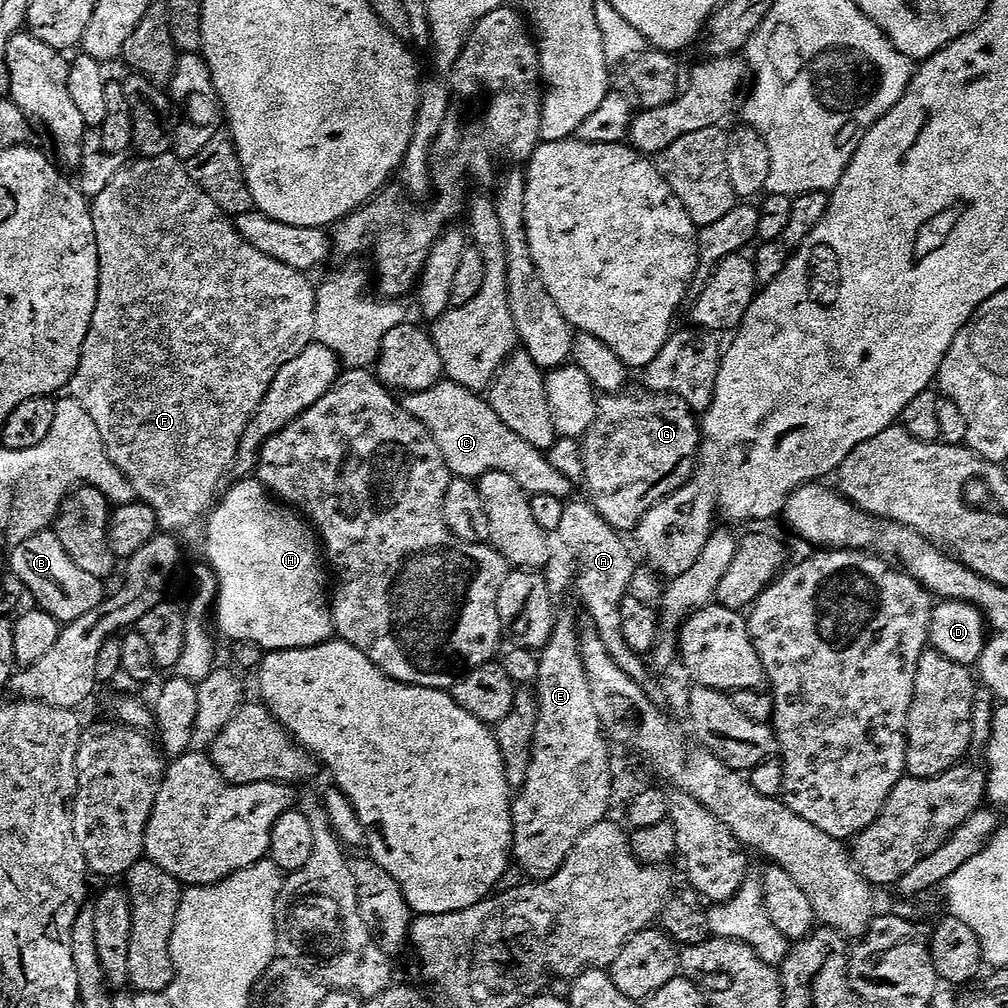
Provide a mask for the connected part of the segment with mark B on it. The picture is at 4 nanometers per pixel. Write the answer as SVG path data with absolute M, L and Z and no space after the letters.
M45 530L26 538L15 545L12 551L11 571L25 586L25 589L37 600L43 611L49 612L61 625L72 624L82 614L90 614L94 606L102 599L101 581L91 576L82 566L78 566L66 554L62 542L58 542L55 531Z

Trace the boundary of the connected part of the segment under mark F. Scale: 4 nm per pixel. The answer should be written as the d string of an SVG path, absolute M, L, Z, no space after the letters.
M171 151L161 156L140 158L137 161L137 164L135 162L129 163L127 167L115 174L110 184L102 191L102 194L98 194L96 199L91 201L94 234L98 242L98 262L100 263L98 306L94 306L94 318L90 322L90 330L86 334L86 342L82 346L78 370L72 376L72 381L68 383L67 391L70 393L71 399L76 400L78 406L82 406L82 410L86 410L86 414L90 414L90 418L94 418L94 426L98 426L98 434L102 434L102 442L104 443L104 449L108 451L110 462L114 462L114 466L128 479L130 486L136 491L136 500L141 504L145 504L152 511L159 531L164 534L181 534L180 532L188 532L191 528L198 527L199 524L201 527L202 521L211 513L214 505L217 503L218 493L221 491L220 483L223 482L224 475L225 478L229 475L232 462L235 455L238 454L238 446L240 441L242 441L243 431L246 430L247 424L251 422L251 418L258 410L258 406L266 396L266 392L270 390L270 384L273 382L275 375L282 369L282 366L285 366L286 362L290 362L292 358L297 358L298 354L302 353L302 350L306 350L309 344L315 341L316 288L314 284L308 281L309 277L305 273L294 270L290 266L282 266L282 262L278 262L274 258L262 254L262 250L250 246L250 242L246 242L246 238L240 236L235 223L216 205L214 198L210 198L210 194L206 194L192 181L185 161L179 160Z

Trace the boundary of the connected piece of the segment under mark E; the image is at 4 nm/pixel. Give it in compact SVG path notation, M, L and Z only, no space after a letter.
M555 617L548 641L539 649L538 657L532 757L524 785L512 802L511 859L532 882L553 876L562 862L566 862L570 850L574 850L578 838L590 826L606 819L614 775L608 757L610 741L594 710L590 682L582 666L577 617Z

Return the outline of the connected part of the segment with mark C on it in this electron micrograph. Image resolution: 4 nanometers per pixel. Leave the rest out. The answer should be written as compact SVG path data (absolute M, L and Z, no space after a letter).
M441 382L430 390L405 395L402 403L415 420L426 426L434 442L438 442L438 450L442 450L442 458L446 458L453 477L475 481L487 472L501 472L510 474L520 489L532 496L550 494L568 498L573 495L573 481L562 478L562 474L550 466L545 453L530 446L530 442L522 442L522 438L494 414L483 395L451 382Z

